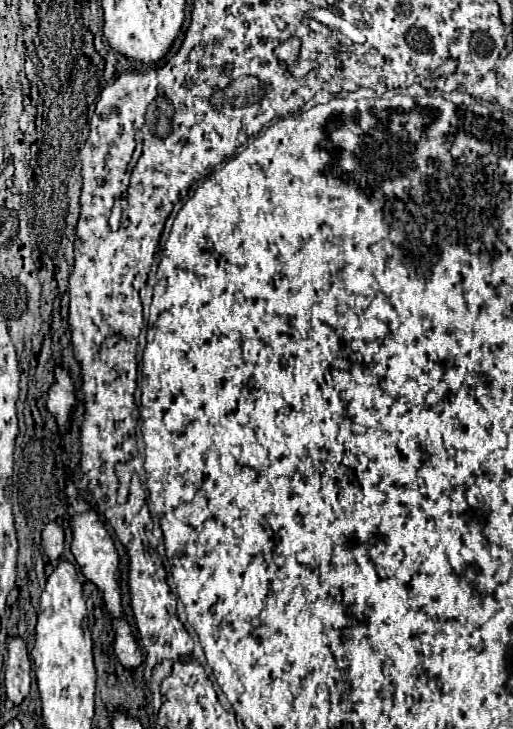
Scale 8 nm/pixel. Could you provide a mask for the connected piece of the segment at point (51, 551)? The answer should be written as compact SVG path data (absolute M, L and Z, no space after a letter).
M48 522L42 530L42 548L50 560L58 560L64 550L64 530L56 522Z

